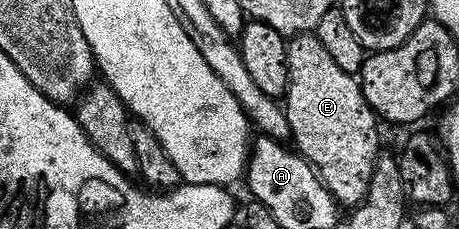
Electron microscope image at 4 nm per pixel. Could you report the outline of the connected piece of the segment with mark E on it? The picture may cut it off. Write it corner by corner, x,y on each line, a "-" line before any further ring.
314,33
296,35
287,44
289,81
285,96
285,110
294,150
298,151
319,174
319,180
329,189
335,202
347,209
354,209
363,202
373,177
375,163
379,160
379,127
374,109
367,104
356,76
345,73
329,57
329,52
317,41

